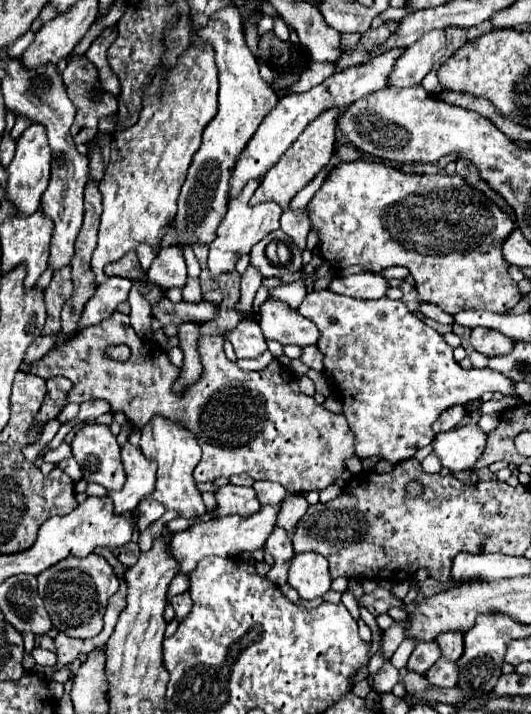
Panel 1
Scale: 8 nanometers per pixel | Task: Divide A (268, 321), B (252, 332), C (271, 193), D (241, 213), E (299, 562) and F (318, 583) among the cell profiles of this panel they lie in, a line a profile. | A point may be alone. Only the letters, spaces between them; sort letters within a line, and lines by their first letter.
A
B
C
D
E F

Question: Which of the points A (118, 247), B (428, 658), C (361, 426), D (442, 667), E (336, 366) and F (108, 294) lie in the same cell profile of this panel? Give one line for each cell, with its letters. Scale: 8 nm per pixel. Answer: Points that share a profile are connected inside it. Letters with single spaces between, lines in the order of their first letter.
A
B
C E
D
F

